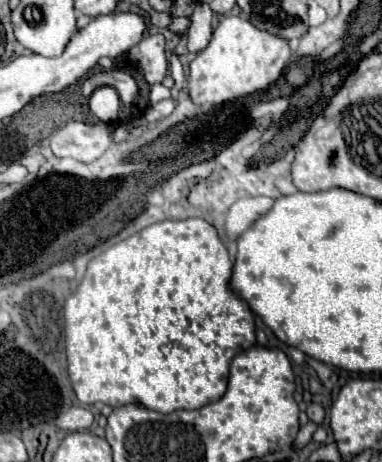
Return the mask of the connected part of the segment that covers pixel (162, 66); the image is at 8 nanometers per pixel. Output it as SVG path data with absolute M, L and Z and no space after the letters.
M147 34L137 46L129 50L129 56L143 68L145 80L149 85L161 83L168 74L169 63L165 56L163 34Z

